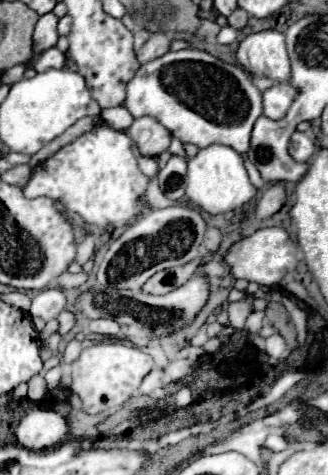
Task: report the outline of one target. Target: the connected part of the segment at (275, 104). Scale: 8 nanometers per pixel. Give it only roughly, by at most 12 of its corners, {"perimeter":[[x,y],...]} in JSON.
{"perimeter":[[277,82],[263,92],[263,114],[281,120],[295,88]]}

